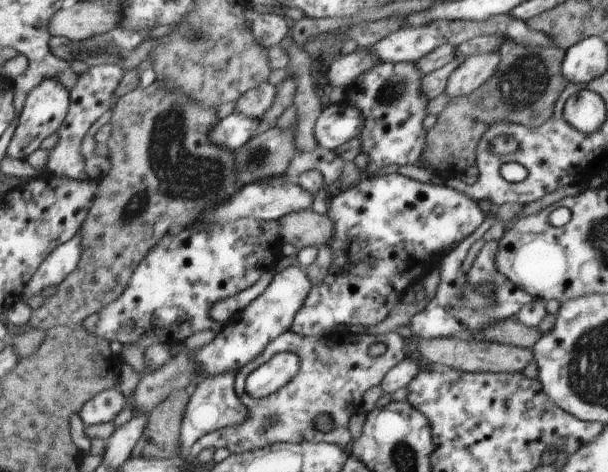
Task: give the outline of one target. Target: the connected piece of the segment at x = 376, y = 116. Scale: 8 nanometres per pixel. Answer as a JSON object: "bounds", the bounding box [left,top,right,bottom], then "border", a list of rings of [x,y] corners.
{"bounds":[345,62,429,173],"border":[[[414,62],[410,63],[379,63],[369,71],[360,73],[348,86],[345,94],[346,105],[354,107],[360,117],[362,117],[362,131],[358,133],[356,139],[360,143],[360,153],[367,156],[366,167],[363,171],[368,173],[382,172],[382,168],[388,165],[417,165],[420,161],[420,155],[424,150],[425,136],[427,131],[422,127],[422,120],[427,115],[426,105],[429,99],[426,99],[420,93],[420,81],[422,73],[416,69]]]}

